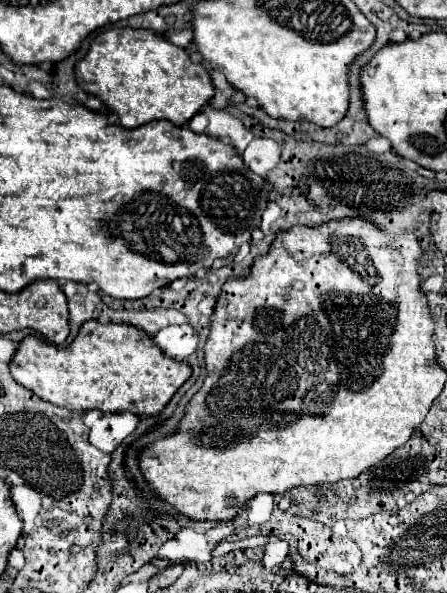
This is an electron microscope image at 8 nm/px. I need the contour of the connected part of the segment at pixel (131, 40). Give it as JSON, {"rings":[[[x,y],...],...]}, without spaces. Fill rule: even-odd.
{"rings":[[[112,28],[98,34],[90,44],[88,54],[76,64],[76,76],[84,92],[98,96],[114,114],[118,114],[124,128],[138,128],[152,120],[170,120],[176,126],[184,126],[214,96],[214,84],[206,68],[194,64],[188,52],[174,46],[164,34],[146,28]]]}

